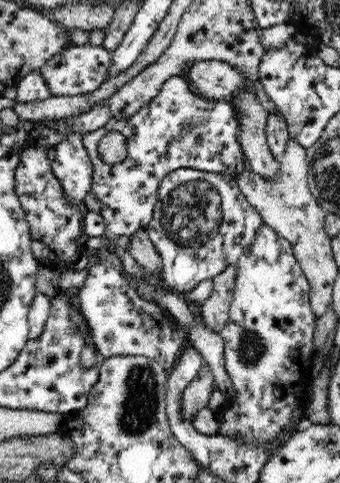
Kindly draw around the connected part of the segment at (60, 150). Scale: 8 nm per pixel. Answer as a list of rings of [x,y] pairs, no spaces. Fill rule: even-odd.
[[[70,133],[68,139],[50,147],[47,152],[52,172],[62,182],[68,198],[81,204],[84,196],[91,191],[93,178],[93,165],[83,135]]]

